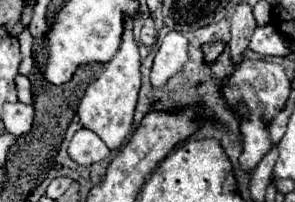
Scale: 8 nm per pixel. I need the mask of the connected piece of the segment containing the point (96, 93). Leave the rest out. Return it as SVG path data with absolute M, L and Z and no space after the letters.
M126 17L118 53L112 57L112 61L104 65L100 77L86 89L78 105L78 115L82 125L92 129L110 149L122 147L122 143L132 133L132 115L136 108L142 79L140 65L141 56L138 53L138 43L134 41L134 33L132 33L132 19Z

